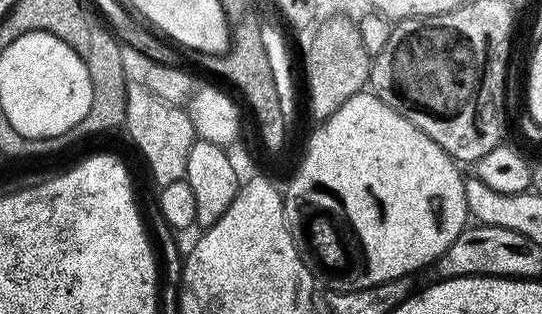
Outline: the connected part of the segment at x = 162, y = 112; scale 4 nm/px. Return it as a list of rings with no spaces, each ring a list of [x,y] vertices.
[[[139,81],[128,82],[128,103],[126,104],[126,127],[134,145],[148,161],[148,170],[161,187],[184,178],[186,160],[197,136],[190,116],[184,108],[172,106],[151,94]]]

